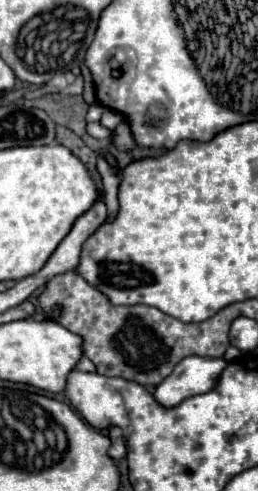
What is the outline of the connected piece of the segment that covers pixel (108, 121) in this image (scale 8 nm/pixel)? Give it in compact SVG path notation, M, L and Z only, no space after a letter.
M104 109L104 113L102 113L100 119L100 125L112 131L112 129L118 127L118 121L120 121L120 115L118 115L116 111L112 111L112 109Z

